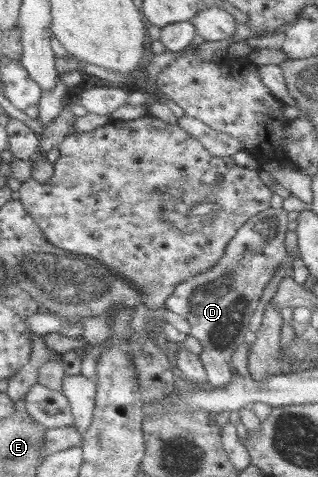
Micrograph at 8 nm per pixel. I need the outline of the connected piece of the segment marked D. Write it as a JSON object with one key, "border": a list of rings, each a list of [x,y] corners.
{"border":[[[269,209],[266,214],[258,212],[236,230],[223,256],[213,266],[176,284],[172,294],[168,294],[164,300],[167,310],[187,320],[189,336],[199,341],[203,349],[198,360],[207,376],[206,386],[225,388],[234,373],[230,358],[234,356],[237,346],[244,342],[249,318],[257,306],[263,287],[285,260],[283,238],[287,231],[286,223],[282,209]]]}

